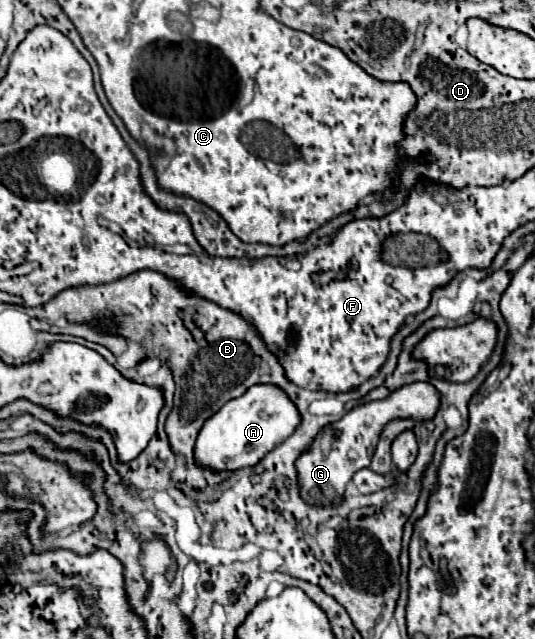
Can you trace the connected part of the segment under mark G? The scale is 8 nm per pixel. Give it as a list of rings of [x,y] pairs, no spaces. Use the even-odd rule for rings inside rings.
[[[412,382],[412,384],[406,384],[398,390],[394,390],[384,400],[368,402],[364,406],[356,406],[354,410],[350,410],[342,420],[332,424],[338,430],[338,438],[332,444],[328,454],[320,452],[320,444],[314,444],[296,462],[298,474],[300,474],[300,492],[302,492],[304,500],[320,502],[324,506],[338,504],[342,500],[344,488],[346,488],[346,484],[352,476],[354,476],[356,488],[362,494],[370,494],[370,492],[378,492],[378,490],[394,486],[396,484],[394,474],[376,474],[376,472],[370,472],[370,468],[366,468],[366,466],[370,466],[372,454],[376,450],[376,442],[378,442],[384,426],[392,420],[398,420],[398,418],[400,420],[412,418],[412,420],[418,420],[418,422],[432,420],[436,416],[438,408],[440,408],[440,404],[442,404],[442,396],[430,382]]]

